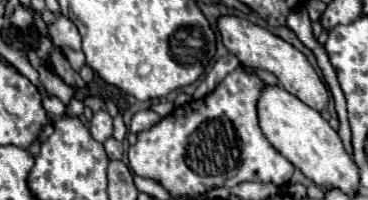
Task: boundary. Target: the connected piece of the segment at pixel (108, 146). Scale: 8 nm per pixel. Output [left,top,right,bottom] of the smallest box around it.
[105,138,123,160]

